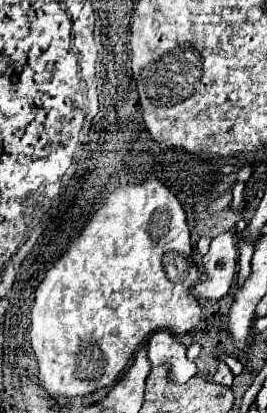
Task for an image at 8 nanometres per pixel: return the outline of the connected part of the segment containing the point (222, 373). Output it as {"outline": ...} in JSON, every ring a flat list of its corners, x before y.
{"outline":[[218,362,218,370,216,370,216,374,214,374,214,382,218,382,218,384,224,384,224,386,232,386,232,380,234,380,234,374,232,374,232,370,226,366,226,362]]}

